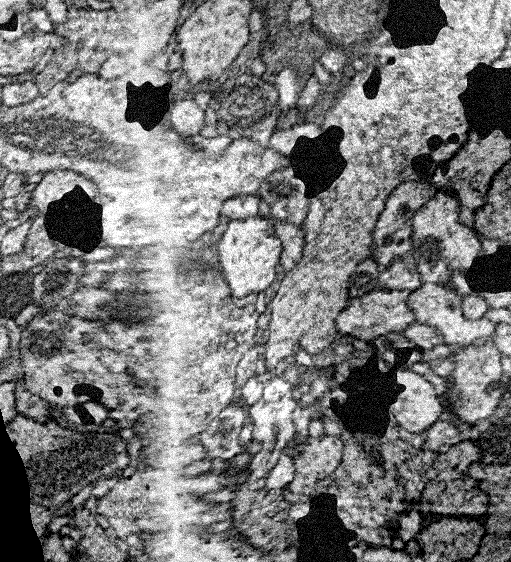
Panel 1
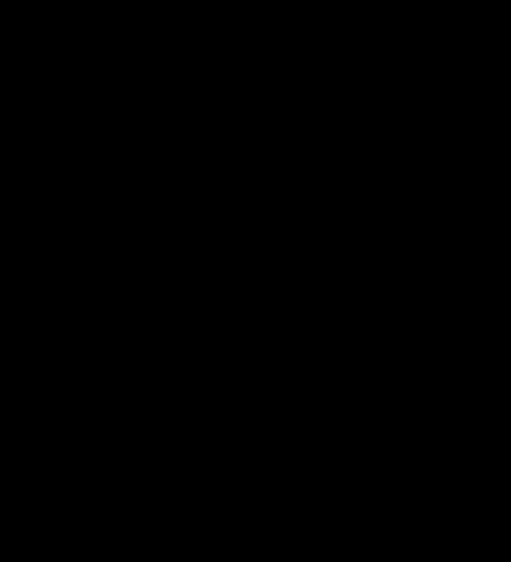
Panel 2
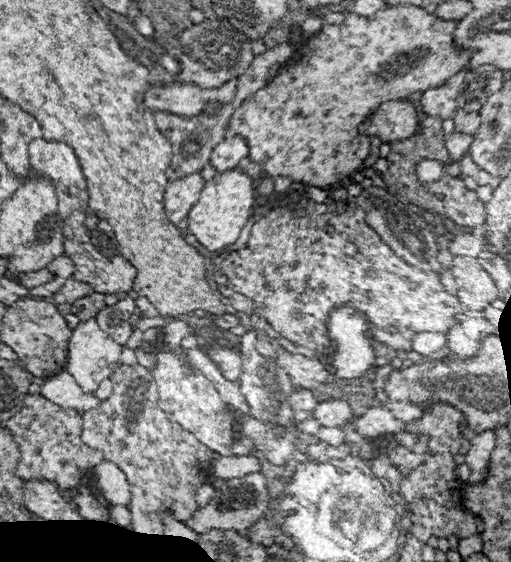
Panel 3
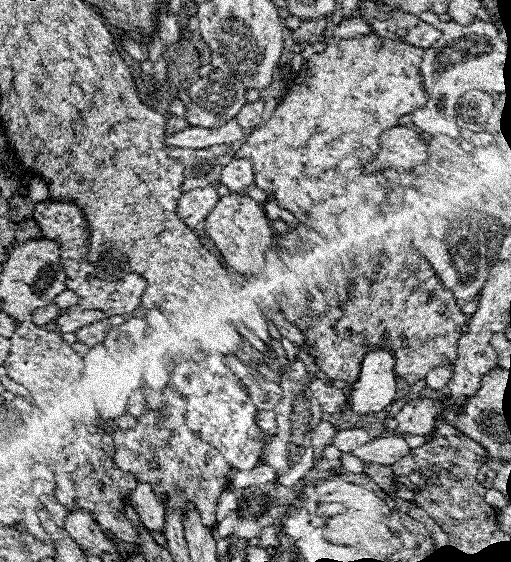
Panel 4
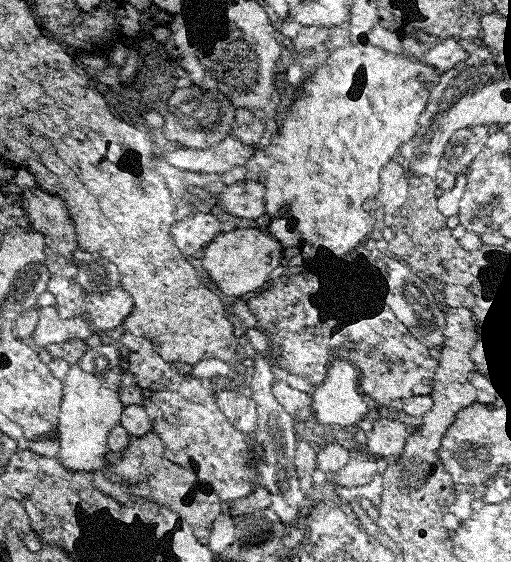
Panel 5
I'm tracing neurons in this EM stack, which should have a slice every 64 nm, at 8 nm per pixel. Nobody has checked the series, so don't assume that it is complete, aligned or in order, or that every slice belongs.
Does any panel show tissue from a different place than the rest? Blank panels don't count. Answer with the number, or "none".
none

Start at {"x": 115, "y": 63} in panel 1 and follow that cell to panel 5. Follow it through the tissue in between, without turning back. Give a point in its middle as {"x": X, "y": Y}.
{"x": 383, "y": 38}

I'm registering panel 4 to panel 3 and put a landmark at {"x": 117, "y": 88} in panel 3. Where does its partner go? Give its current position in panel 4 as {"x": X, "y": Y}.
{"x": 131, "y": 132}

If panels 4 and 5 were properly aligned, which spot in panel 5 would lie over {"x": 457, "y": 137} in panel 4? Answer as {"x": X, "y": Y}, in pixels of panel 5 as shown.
{"x": 433, "y": 177}

